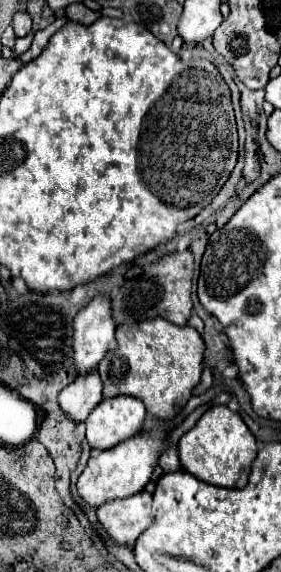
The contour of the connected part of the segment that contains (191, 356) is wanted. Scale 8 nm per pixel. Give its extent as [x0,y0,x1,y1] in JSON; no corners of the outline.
[97,319,205,419]

